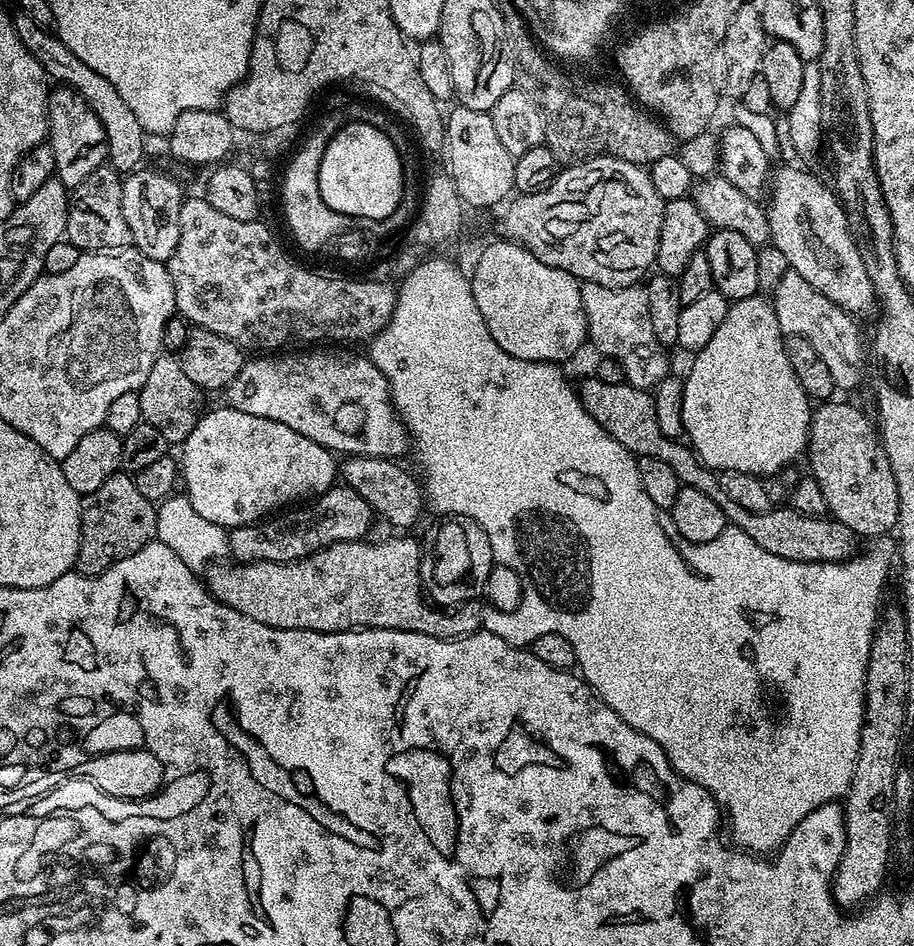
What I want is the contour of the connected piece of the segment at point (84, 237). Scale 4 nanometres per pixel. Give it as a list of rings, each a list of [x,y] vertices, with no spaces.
[[[101,166],[86,174],[77,188],[71,189],[66,239],[78,246],[81,253],[124,250],[132,244],[130,226],[126,226],[126,217],[122,214],[123,185],[121,173],[111,166]]]

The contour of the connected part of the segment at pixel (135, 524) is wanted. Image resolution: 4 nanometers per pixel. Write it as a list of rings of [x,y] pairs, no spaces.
[[[121,470],[115,472],[98,490],[80,501],[80,549],[75,571],[81,576],[102,574],[114,562],[130,558],[142,546],[156,540],[157,505],[138,491],[135,479]]]

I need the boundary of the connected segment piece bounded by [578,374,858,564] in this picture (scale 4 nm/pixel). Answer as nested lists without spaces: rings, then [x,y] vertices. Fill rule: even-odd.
[[[594,374],[589,375],[589,380],[578,384],[578,391],[580,401],[586,406],[590,418],[594,418],[598,426],[602,426],[602,430],[606,430],[606,434],[614,438],[614,442],[626,446],[626,450],[630,450],[637,458],[649,456],[666,462],[666,466],[670,466],[670,470],[678,474],[683,487],[702,490],[702,494],[714,498],[714,502],[722,506],[729,525],[750,534],[750,538],[754,538],[754,542],[758,542],[762,550],[770,550],[770,554],[778,554],[778,558],[815,564],[840,564],[843,560],[851,560],[857,555],[856,532],[850,530],[850,526],[827,515],[807,516],[791,506],[784,506],[784,508],[773,506],[767,512],[755,512],[746,510],[746,506],[738,506],[738,502],[731,500],[726,490],[722,490],[719,475],[700,463],[695,448],[680,440],[671,440],[664,434],[662,426],[658,426],[656,397],[651,391],[635,388],[633,384],[627,382],[622,384],[602,382]]]

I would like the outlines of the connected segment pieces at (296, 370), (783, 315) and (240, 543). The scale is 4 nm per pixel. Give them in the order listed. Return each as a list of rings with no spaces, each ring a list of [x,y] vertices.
[[[292,352],[289,356],[280,356],[284,354],[260,354],[257,360],[252,358],[245,359],[242,370],[238,370],[238,378],[234,378],[234,382],[230,382],[226,389],[227,407],[237,408],[246,414],[255,414],[258,418],[270,418],[274,422],[282,422],[286,426],[290,426],[290,430],[298,430],[298,434],[302,434],[306,438],[310,438],[314,442],[318,442],[323,448],[328,449],[333,454],[347,454],[348,456],[387,456],[389,458],[400,458],[400,455],[410,448],[410,441],[406,435],[406,429],[396,414],[396,408],[392,405],[392,395],[388,389],[386,378],[382,374],[382,370],[378,370],[378,366],[374,366],[374,362],[367,355],[359,356],[356,352]]]
[[[791,270],[778,282],[770,299],[778,314],[778,326],[784,331],[785,337],[806,338],[806,342],[818,350],[822,362],[826,362],[830,374],[834,374],[837,389],[856,388],[863,382],[864,336],[856,325],[859,323],[849,313],[830,302],[826,294],[818,294],[818,290],[814,290],[814,286],[810,286],[802,274]]]
[[[343,482],[333,484],[330,490],[315,497],[305,507],[308,508],[305,512],[300,508],[303,507],[296,506],[271,518],[231,529],[228,532],[228,551],[231,559],[242,564],[253,564],[256,560],[266,562],[304,560],[310,554],[328,548],[331,544],[365,539],[369,535],[367,532],[372,528],[372,520],[374,521],[372,507],[368,505],[366,498],[362,498],[358,490]]]

